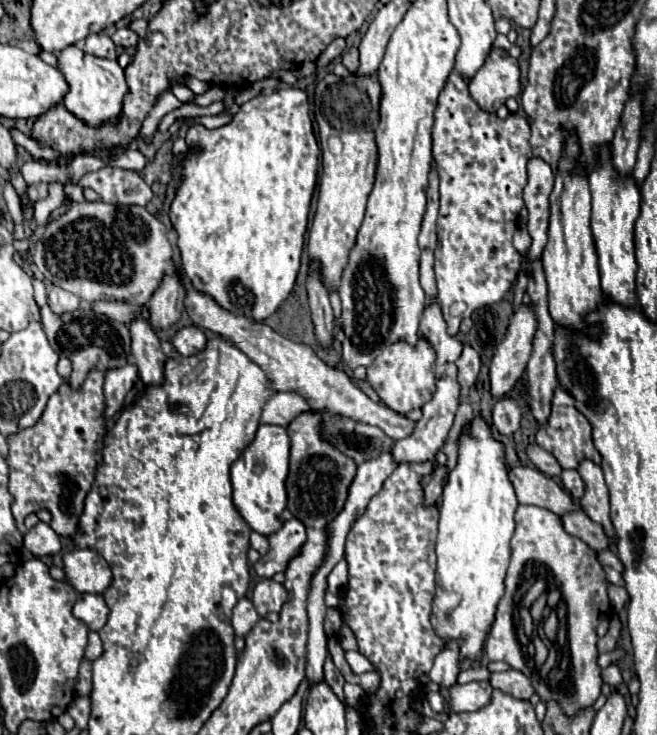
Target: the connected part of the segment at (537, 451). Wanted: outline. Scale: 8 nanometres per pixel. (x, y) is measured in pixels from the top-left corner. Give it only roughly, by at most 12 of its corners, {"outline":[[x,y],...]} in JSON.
{"outline":[[528,446],[528,456],[542,474],[558,478],[562,466],[544,448]]}

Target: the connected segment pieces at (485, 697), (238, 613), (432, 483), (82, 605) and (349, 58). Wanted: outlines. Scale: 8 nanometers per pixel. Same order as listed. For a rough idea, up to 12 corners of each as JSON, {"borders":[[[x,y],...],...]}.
{"borders":[[[490,682],[452,684],[448,706],[474,712],[488,704]],[[248,598],[232,610],[236,636],[246,636],[258,622],[258,612]],[[436,466],[424,486],[426,504],[442,494],[448,466]],[[78,594],[72,614],[90,630],[108,620],[100,594]],[[348,48],[342,54],[342,64],[356,72],[358,48]]]}

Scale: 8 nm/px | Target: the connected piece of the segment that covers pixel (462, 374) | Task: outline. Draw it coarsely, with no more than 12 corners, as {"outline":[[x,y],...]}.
{"outline":[[464,344],[456,360],[458,384],[472,386],[480,372],[480,356]]}

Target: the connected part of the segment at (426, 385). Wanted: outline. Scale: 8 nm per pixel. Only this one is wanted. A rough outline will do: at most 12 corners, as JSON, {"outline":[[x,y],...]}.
{"outline":[[418,332],[366,368],[382,402],[404,414],[436,390],[436,350]]}

